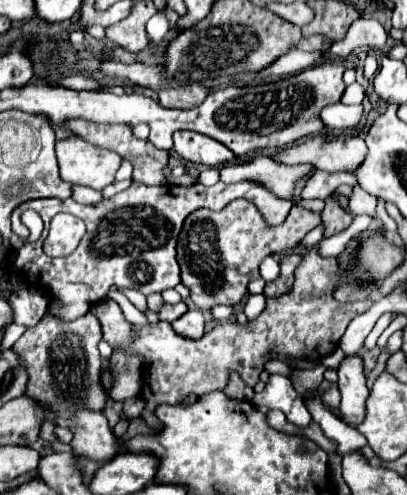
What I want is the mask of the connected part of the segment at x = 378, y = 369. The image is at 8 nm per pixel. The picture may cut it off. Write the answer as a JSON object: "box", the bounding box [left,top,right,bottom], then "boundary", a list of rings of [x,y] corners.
{"box":[367,348,389,384],"boundary":[[[385,348],[381,349],[381,353],[378,357],[375,368],[370,372],[367,377],[368,384],[373,384],[376,378],[385,370],[386,361],[389,355],[387,354]]]}

